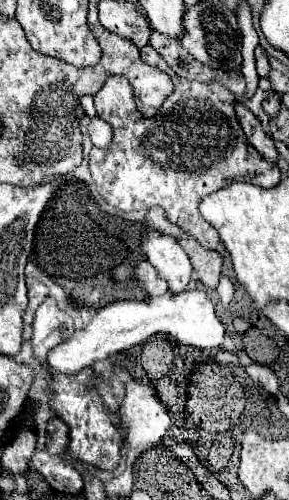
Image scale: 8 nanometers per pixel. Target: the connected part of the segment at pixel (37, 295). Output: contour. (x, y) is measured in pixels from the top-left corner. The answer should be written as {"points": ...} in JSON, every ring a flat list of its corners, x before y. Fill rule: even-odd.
{"points":[[27,278,27,288,29,288,29,306,27,306,25,314,23,314,23,320,27,324,31,324,33,318,35,318,35,310,49,296,49,288,45,284,41,284,39,280,35,280,35,278]]}

